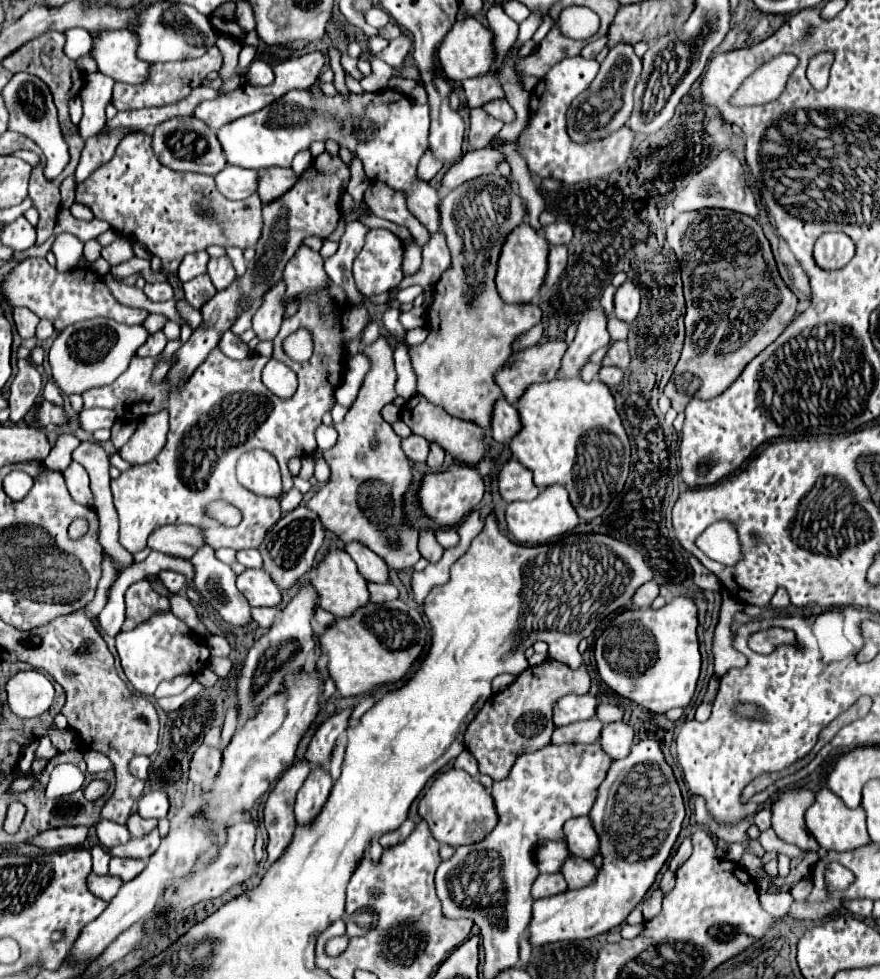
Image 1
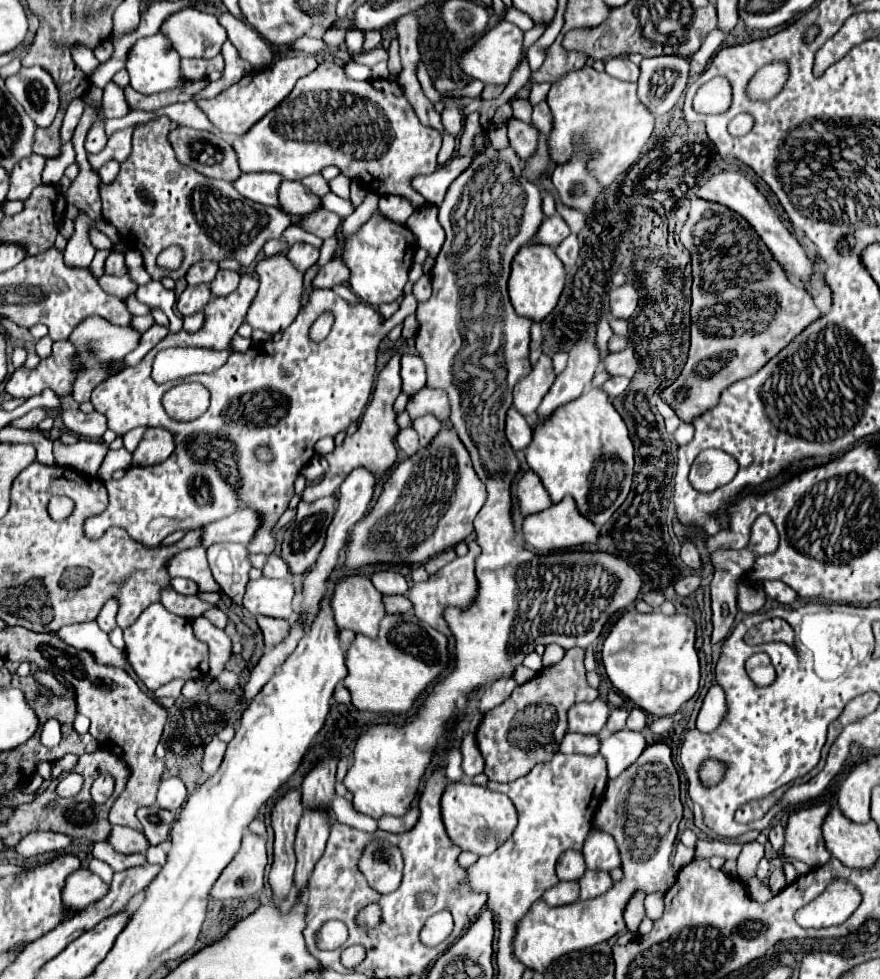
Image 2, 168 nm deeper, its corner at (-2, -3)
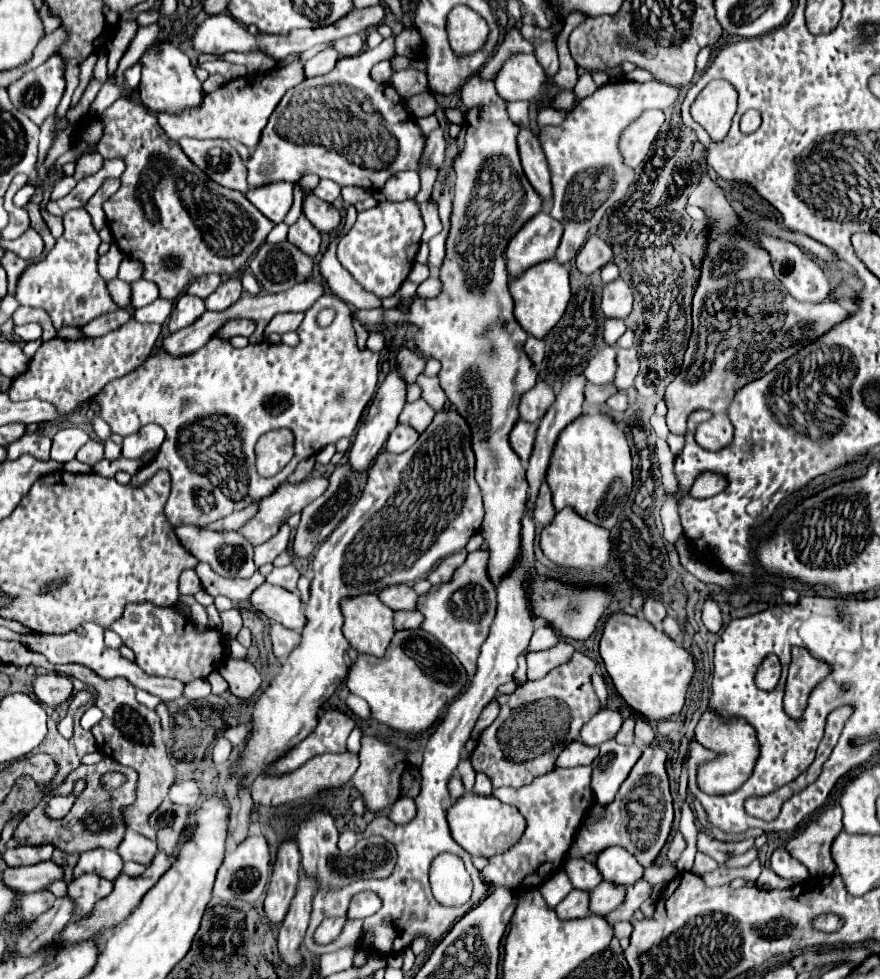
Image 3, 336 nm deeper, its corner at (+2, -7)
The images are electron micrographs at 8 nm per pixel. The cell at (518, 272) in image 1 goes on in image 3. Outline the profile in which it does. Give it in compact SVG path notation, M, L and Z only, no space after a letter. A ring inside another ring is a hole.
M549 260L549 262L537 264L535 268L529 268L527 272L523 272L523 276L517 276L515 280L511 280L509 290L515 302L515 318L521 324L521 328L527 334L533 334L535 338L543 340L549 334L549 330L563 318L565 308L571 300L569 270L557 260Z

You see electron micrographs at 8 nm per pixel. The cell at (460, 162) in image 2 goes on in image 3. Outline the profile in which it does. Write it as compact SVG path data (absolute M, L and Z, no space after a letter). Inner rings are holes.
M399 172L395 176L391 176L391 180L387 180L385 188L381 190L373 190L373 198L377 202L385 200L407 200L407 198L415 198L415 194L419 192L419 174L417 172Z

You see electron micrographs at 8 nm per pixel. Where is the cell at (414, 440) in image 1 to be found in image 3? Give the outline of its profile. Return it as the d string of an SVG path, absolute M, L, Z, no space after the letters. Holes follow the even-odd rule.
M397 424L393 428L393 432L389 434L389 440L387 440L385 448L389 452L405 452L407 448L411 448L417 442L417 438L419 438L419 434L411 426Z

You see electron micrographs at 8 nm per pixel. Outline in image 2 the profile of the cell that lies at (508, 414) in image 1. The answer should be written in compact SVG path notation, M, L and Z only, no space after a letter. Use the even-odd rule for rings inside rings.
M511 406L507 412L507 426L505 426L505 434L509 444L513 446L513 450L523 450L527 448L527 444L533 438L533 430L529 426L529 422Z

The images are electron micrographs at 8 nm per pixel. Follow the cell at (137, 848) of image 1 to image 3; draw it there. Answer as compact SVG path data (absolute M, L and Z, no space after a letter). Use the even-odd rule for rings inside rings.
M97 850L97 852L85 852L81 854L77 866L73 868L73 880L83 874L97 874L105 880L115 880L121 874L123 860L113 850Z

